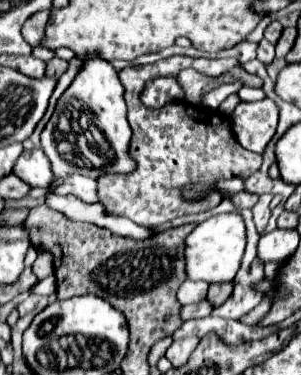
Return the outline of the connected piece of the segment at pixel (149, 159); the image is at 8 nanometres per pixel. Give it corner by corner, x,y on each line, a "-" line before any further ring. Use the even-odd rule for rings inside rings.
174,55
154,65
130,65
120,71
120,81
126,89
124,99
128,105
128,121
132,127
130,157
134,157
136,169
134,173
102,173
98,177
98,197
106,213
128,217
134,223
162,225
182,215
210,211
222,201
220,193
210,193
210,197
202,197
202,201
186,201
182,197
184,185
210,185
210,189
218,189
216,183
220,179
246,179
260,169
262,155
242,149
234,137
232,123
218,111
206,111
204,107
194,107
184,101
166,103
156,111
142,105
140,95
148,81
154,77
176,77
186,67
220,77
222,73
240,67
240,61

